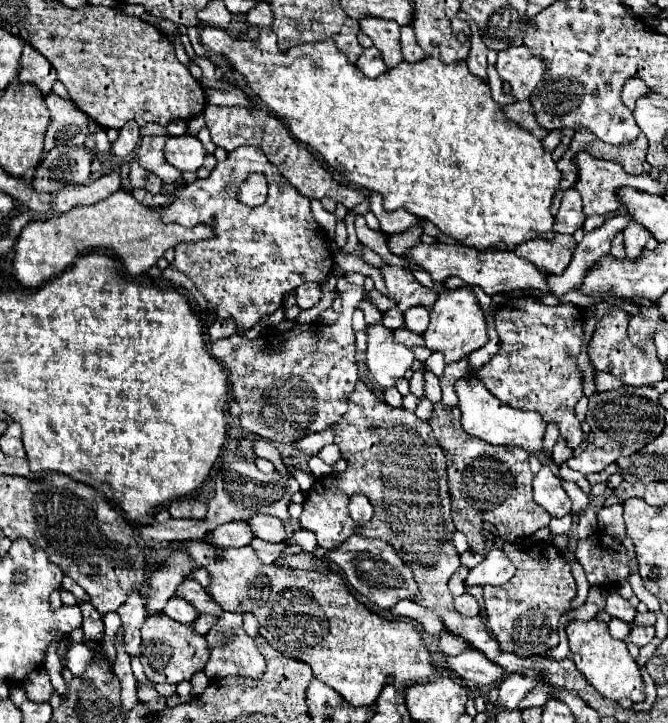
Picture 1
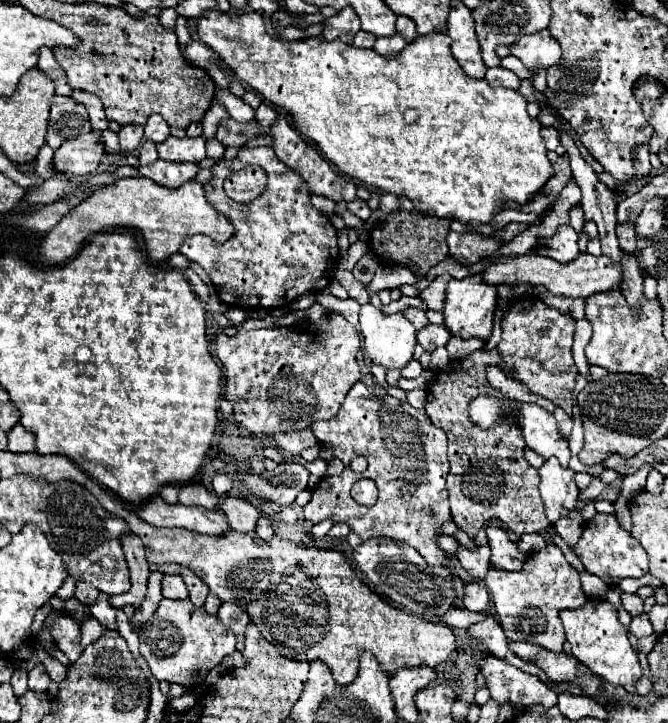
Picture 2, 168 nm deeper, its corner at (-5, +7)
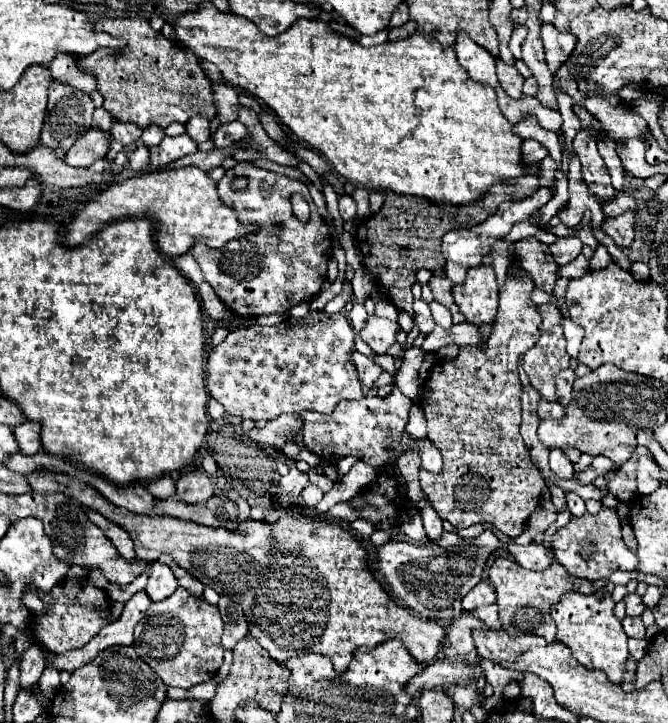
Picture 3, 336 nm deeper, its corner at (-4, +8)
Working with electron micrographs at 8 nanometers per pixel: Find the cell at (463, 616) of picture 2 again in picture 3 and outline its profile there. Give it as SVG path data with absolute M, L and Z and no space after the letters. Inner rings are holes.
M495 603L487 605L487 607L479 607L475 611L467 611L467 615L477 617L479 621L483 621L491 629L501 629L501 623L499 623L499 617L497 617L497 605Z

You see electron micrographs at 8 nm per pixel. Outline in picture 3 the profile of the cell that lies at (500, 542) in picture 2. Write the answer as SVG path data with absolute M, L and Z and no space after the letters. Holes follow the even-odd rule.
M511 541L507 545L507 549L509 549L509 553L515 557L515 561L521 567L533 569L533 571L541 571L541 569L549 567L549 563L553 559L551 553L547 553L545 545L541 545L541 543L531 543L527 547L521 547L521 545L517 545L517 543Z

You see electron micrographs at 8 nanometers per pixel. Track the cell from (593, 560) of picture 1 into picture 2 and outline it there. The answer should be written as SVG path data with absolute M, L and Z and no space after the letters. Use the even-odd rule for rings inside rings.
M602 516L594 526L586 526L578 544L572 548L586 572L598 576L608 586L618 586L624 578L640 578L648 572L646 550L628 534L614 516Z

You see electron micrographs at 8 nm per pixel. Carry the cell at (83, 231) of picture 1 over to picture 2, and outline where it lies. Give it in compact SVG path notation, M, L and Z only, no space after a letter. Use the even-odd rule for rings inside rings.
M122 178L116 184L96 190L70 214L66 214L60 224L56 224L44 238L40 256L46 264L64 264L74 258L90 236L104 230L134 230L142 234L146 252L152 262L160 262L176 254L182 242L194 234L210 236L214 242L226 242L234 234L230 220L216 212L214 206L204 196L204 186L196 180L188 180L178 188L166 188L150 178Z

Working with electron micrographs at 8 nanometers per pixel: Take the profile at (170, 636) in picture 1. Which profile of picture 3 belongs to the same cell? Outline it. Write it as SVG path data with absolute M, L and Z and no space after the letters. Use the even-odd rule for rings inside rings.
M179 587L171 597L149 607L149 613L145 613L145 617L137 623L133 647L165 685L189 689L191 685L213 679L221 667L225 653L221 647L221 633L223 619L219 609L203 599L191 597Z

